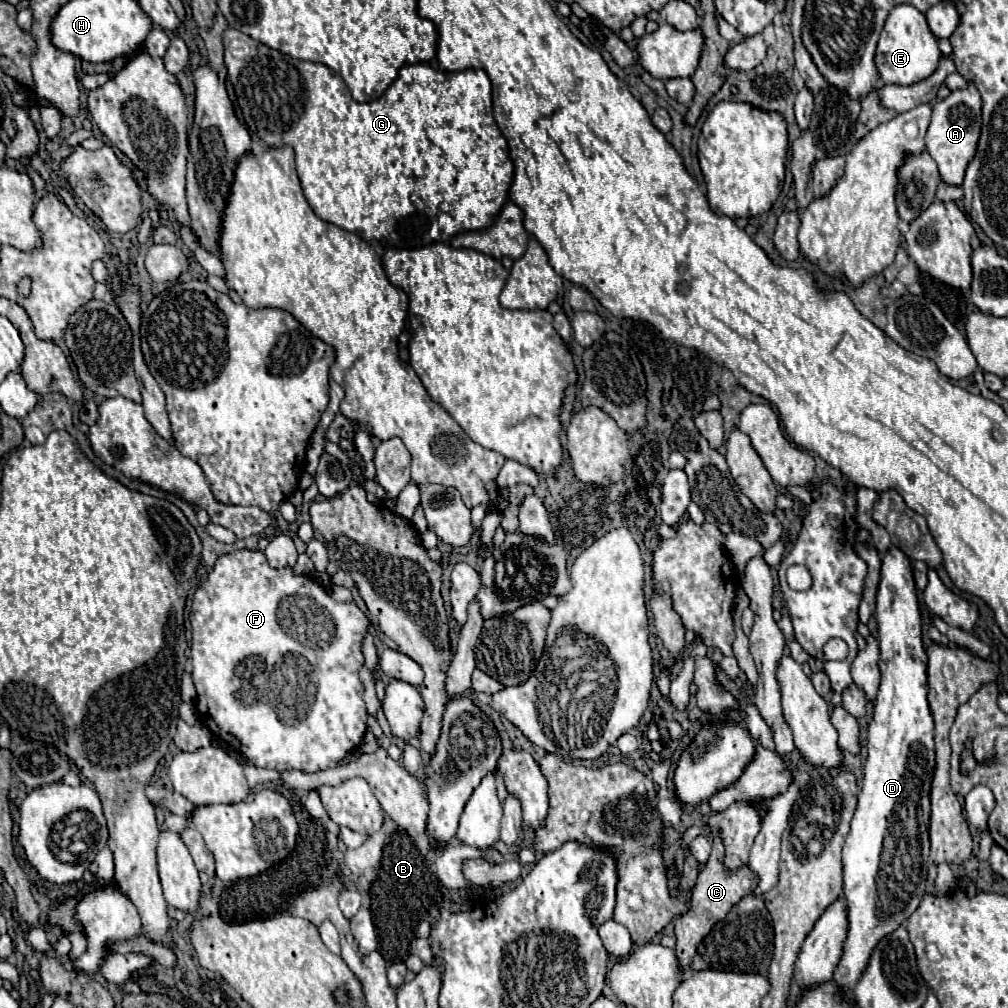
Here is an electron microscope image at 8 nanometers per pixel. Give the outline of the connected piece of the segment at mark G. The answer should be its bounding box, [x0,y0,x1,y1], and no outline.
[224,29,514,249]

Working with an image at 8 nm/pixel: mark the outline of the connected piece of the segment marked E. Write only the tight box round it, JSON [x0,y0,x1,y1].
[874,5,942,85]

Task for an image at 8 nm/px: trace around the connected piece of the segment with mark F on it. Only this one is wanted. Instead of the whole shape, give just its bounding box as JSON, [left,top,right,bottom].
[190,549,368,773]

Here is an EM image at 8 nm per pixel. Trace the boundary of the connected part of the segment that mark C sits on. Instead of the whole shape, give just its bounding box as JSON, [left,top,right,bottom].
[674,837,756,973]

